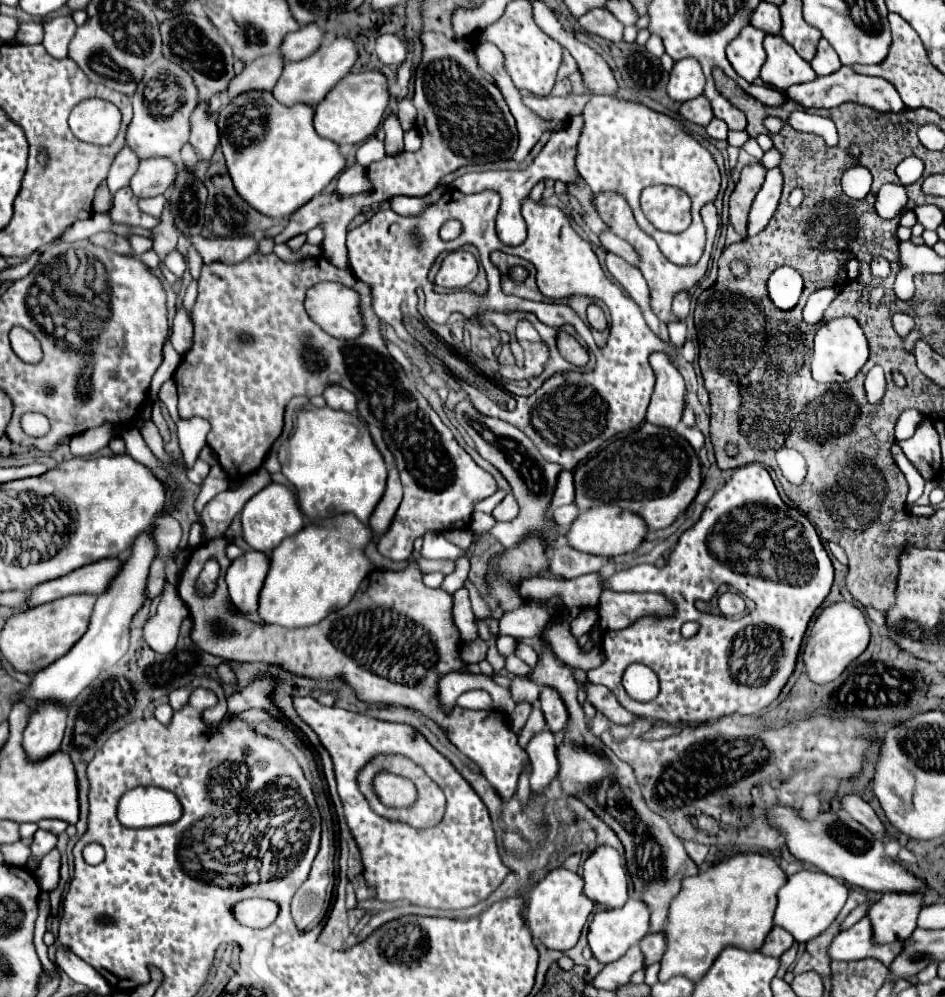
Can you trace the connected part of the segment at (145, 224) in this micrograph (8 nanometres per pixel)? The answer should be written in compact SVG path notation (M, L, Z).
M123 188L115 194L115 202L113 202L113 220L115 222L123 222L129 226L141 226L141 228L152 229L161 222L155 216L149 216L145 212L139 210L137 206L137 198L129 188Z

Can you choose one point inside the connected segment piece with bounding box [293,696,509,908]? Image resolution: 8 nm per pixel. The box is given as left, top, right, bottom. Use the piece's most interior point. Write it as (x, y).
(453, 865)

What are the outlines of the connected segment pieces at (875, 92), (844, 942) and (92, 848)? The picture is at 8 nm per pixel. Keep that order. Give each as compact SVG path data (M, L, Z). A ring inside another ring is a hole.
M843 66L839 72L833 72L831 76L815 78L805 84L795 84L785 94L789 94L791 100L801 104L803 108L835 108L845 102L865 104L865 106L871 106L879 112L899 112L905 108L903 100L899 100L899 94L895 92L895 88L887 80L877 78L877 76L861 76L853 68L847 68L847 66Z
M865 916L859 920L853 928L839 932L833 938L833 944L829 948L831 960L865 960L875 958L883 962L887 968L891 962L903 952L903 942L891 942L891 944L877 944L873 940L873 926L871 920Z
M89 844L83 850L83 856L85 856L85 862L87 864L99 864L105 858L105 852L103 852L103 848L99 844Z

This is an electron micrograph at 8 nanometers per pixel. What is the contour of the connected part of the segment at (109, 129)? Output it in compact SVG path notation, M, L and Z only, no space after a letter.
M100 98L80 102L69 116L69 126L73 134L83 142L99 142L99 138L115 138L119 132L119 124L121 124L119 109Z

